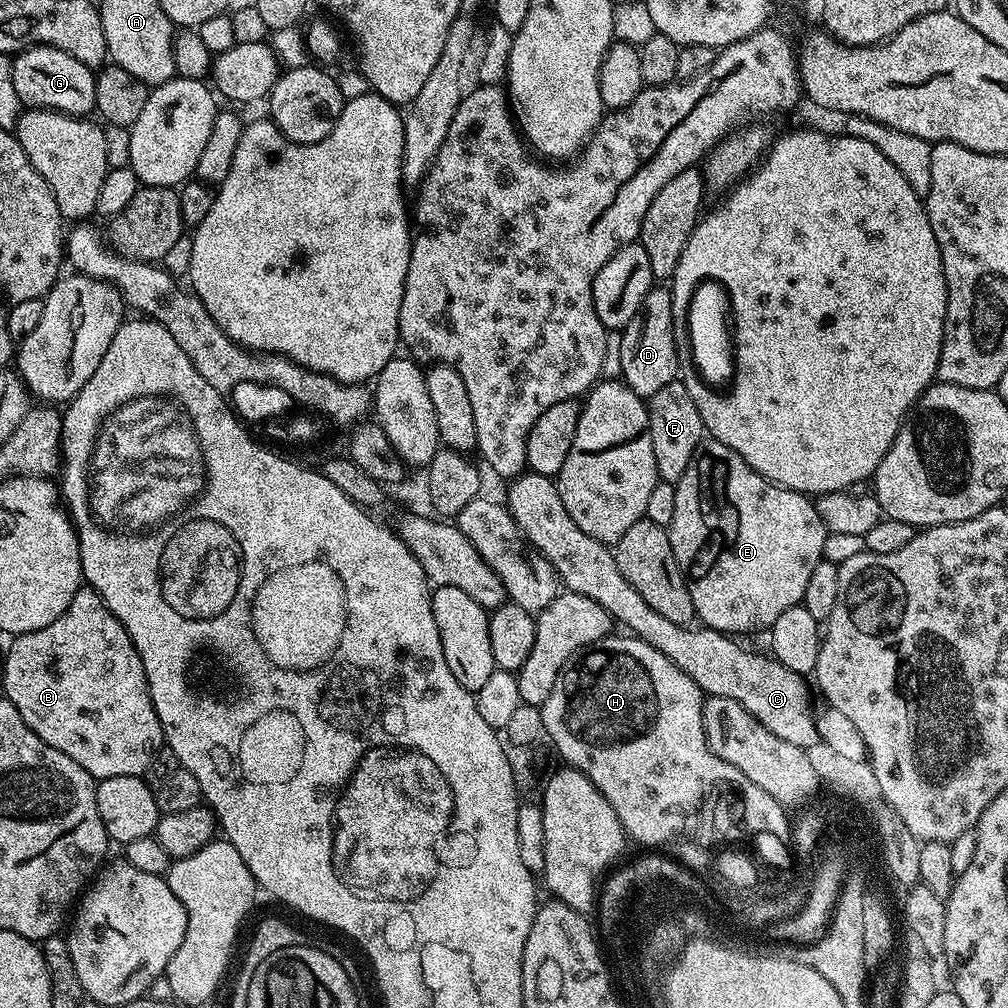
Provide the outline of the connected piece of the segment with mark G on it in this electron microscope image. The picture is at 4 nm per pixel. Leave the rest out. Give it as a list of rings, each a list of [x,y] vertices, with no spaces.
[[[36,44],[11,57],[15,93],[21,105],[28,108],[50,108],[68,116],[87,117],[95,109],[97,73],[88,68],[74,54],[58,50],[49,44]]]

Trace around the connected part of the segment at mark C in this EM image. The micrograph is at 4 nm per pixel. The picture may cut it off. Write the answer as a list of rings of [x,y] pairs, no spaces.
[[[530,470],[521,473],[509,484],[511,486],[508,490],[508,500],[506,499],[509,512],[525,536],[525,541],[551,562],[552,569],[556,571],[561,585],[567,591],[582,594],[598,602],[598,606],[602,606],[602,610],[606,610],[617,625],[625,624],[628,627],[625,629],[631,635],[645,640],[647,644],[654,646],[654,650],[666,654],[666,658],[674,661],[678,670],[685,672],[707,695],[734,698],[734,702],[742,702],[742,706],[746,706],[746,710],[750,710],[750,714],[754,714],[754,718],[758,718],[758,722],[762,722],[766,730],[770,730],[770,734],[805,750],[812,750],[815,744],[821,743],[816,729],[814,707],[812,708],[811,702],[808,701],[808,688],[804,685],[805,677],[801,673],[786,670],[786,666],[779,664],[771,655],[758,656],[754,652],[739,648],[732,641],[735,639],[731,635],[703,626],[681,626],[670,622],[670,618],[662,618],[662,614],[658,614],[658,610],[653,610],[651,606],[646,606],[646,602],[642,602],[642,594],[638,594],[638,590],[634,590],[634,586],[626,582],[626,578],[618,570],[613,549],[590,538],[590,534],[583,532],[574,523],[574,518],[566,514],[566,506],[562,506],[562,498],[558,498],[558,490],[551,477],[538,475]]]

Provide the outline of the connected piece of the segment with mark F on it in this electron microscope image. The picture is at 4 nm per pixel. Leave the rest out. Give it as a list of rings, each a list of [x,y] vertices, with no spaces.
[[[679,379],[672,380],[658,394],[654,394],[647,401],[648,433],[650,442],[654,442],[654,462],[656,475],[660,480],[673,482],[682,478],[686,466],[690,466],[690,458],[694,450],[705,439],[704,423],[698,414],[698,406],[690,399],[686,386],[680,384]]]

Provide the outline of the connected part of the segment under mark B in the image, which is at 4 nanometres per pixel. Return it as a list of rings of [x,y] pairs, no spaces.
[[[81,586],[67,610],[50,626],[17,636],[11,642],[4,656],[3,695],[22,714],[22,722],[42,742],[74,758],[97,782],[119,776],[143,777],[157,752],[165,747],[164,731],[152,705],[142,658],[122,622],[114,618],[99,594]]]

